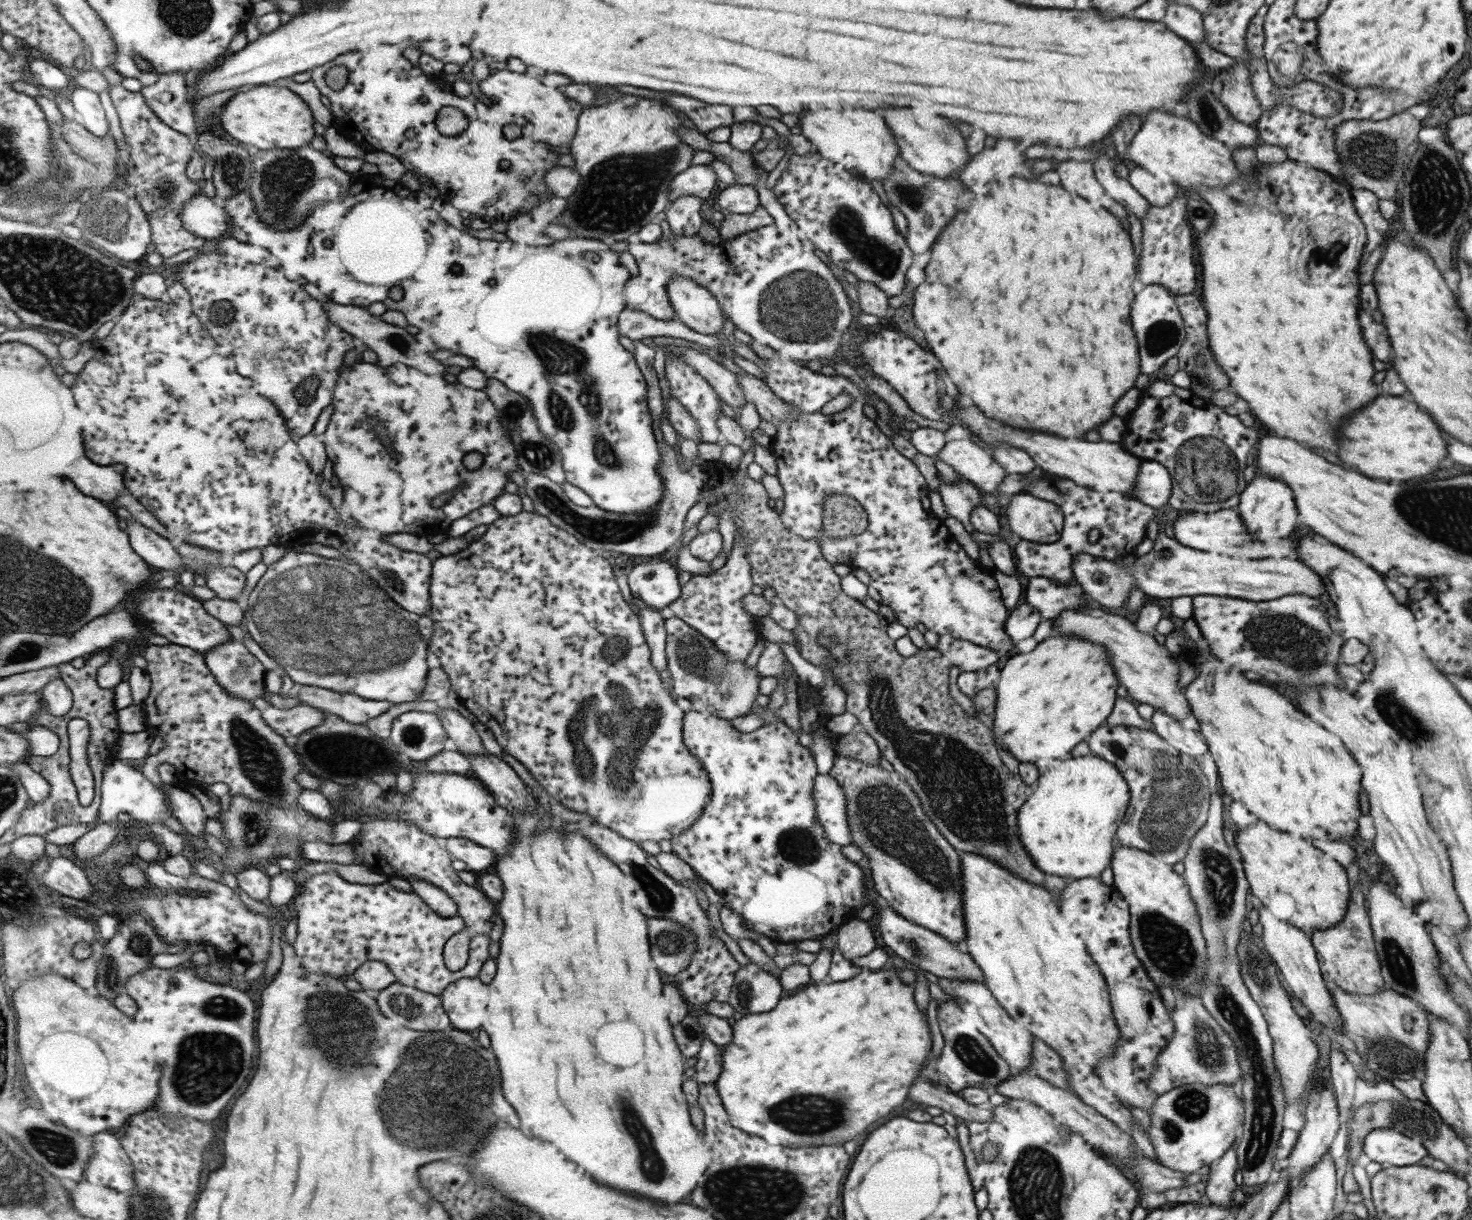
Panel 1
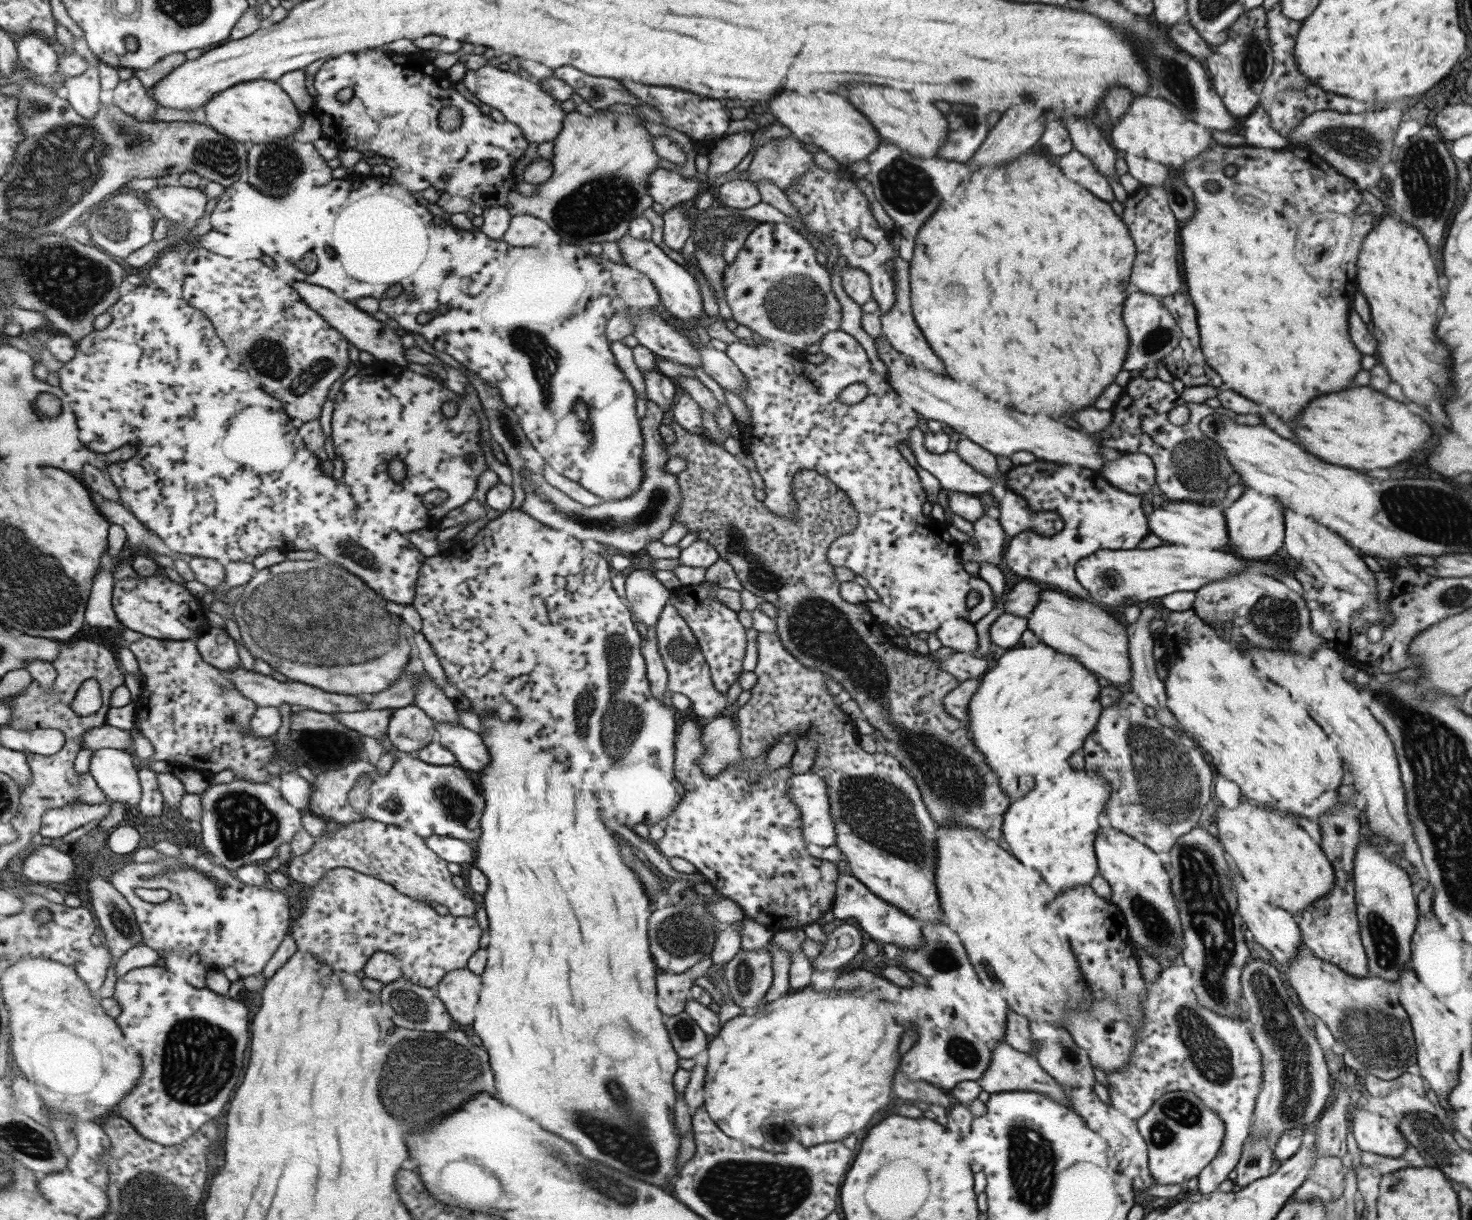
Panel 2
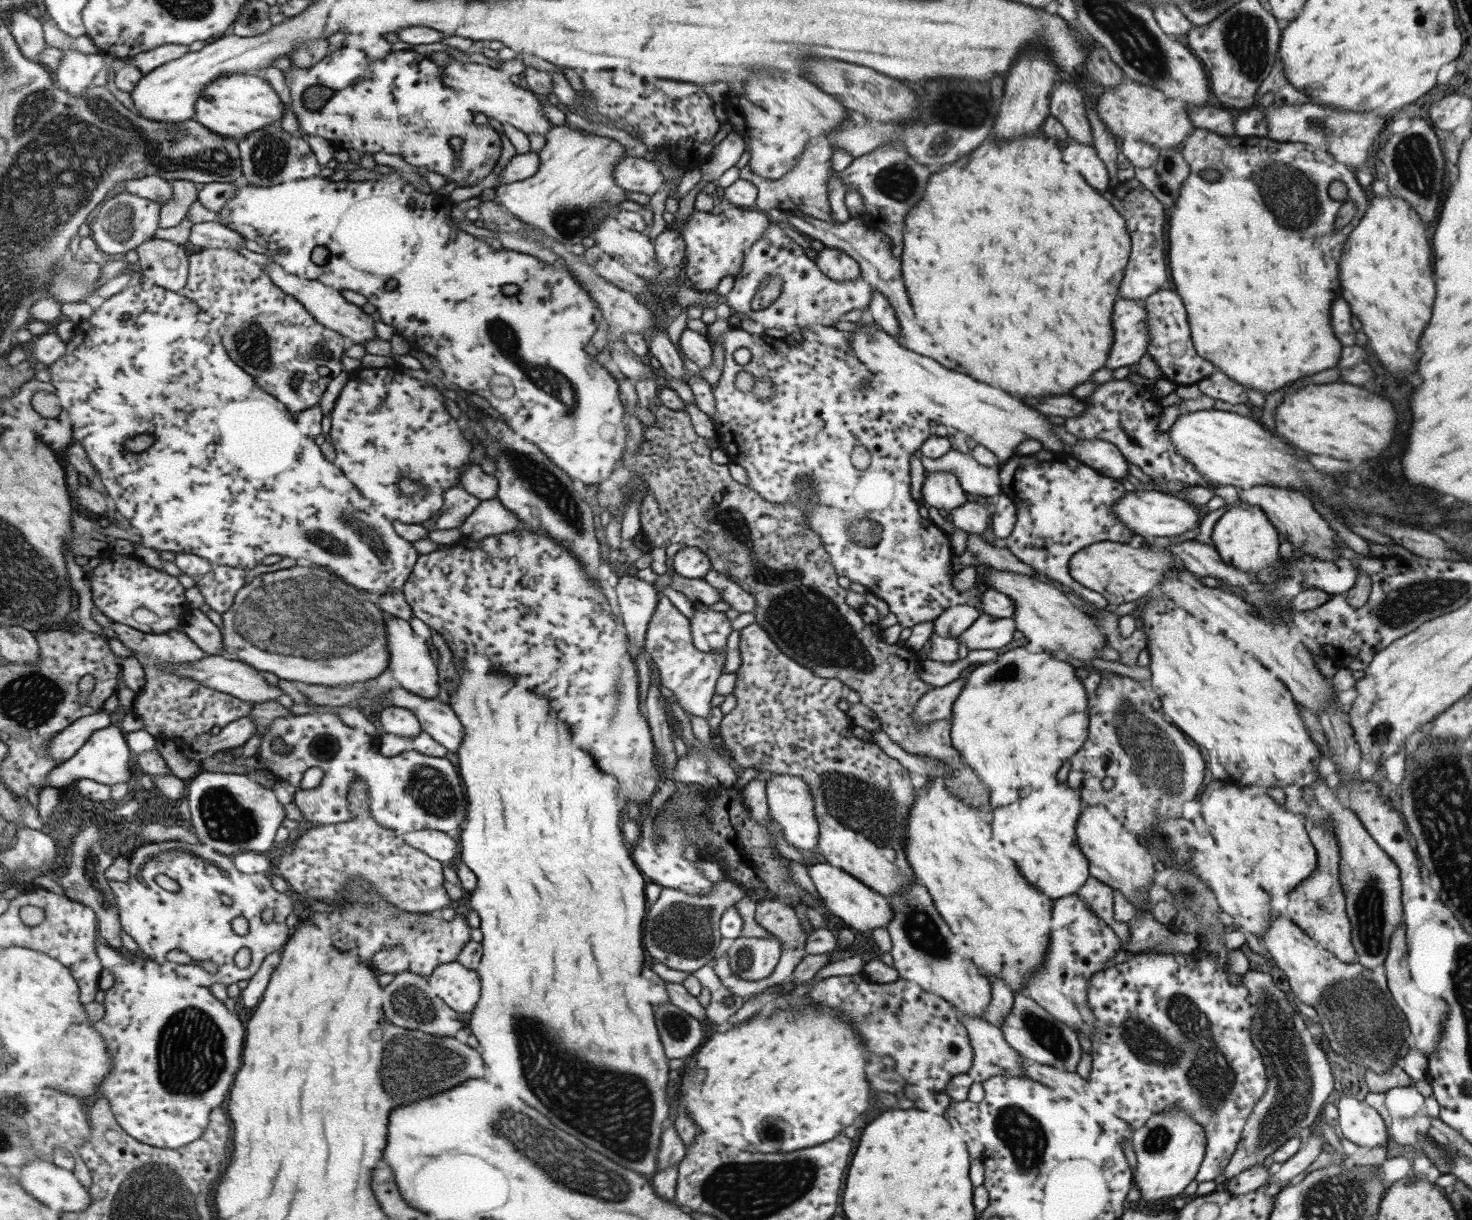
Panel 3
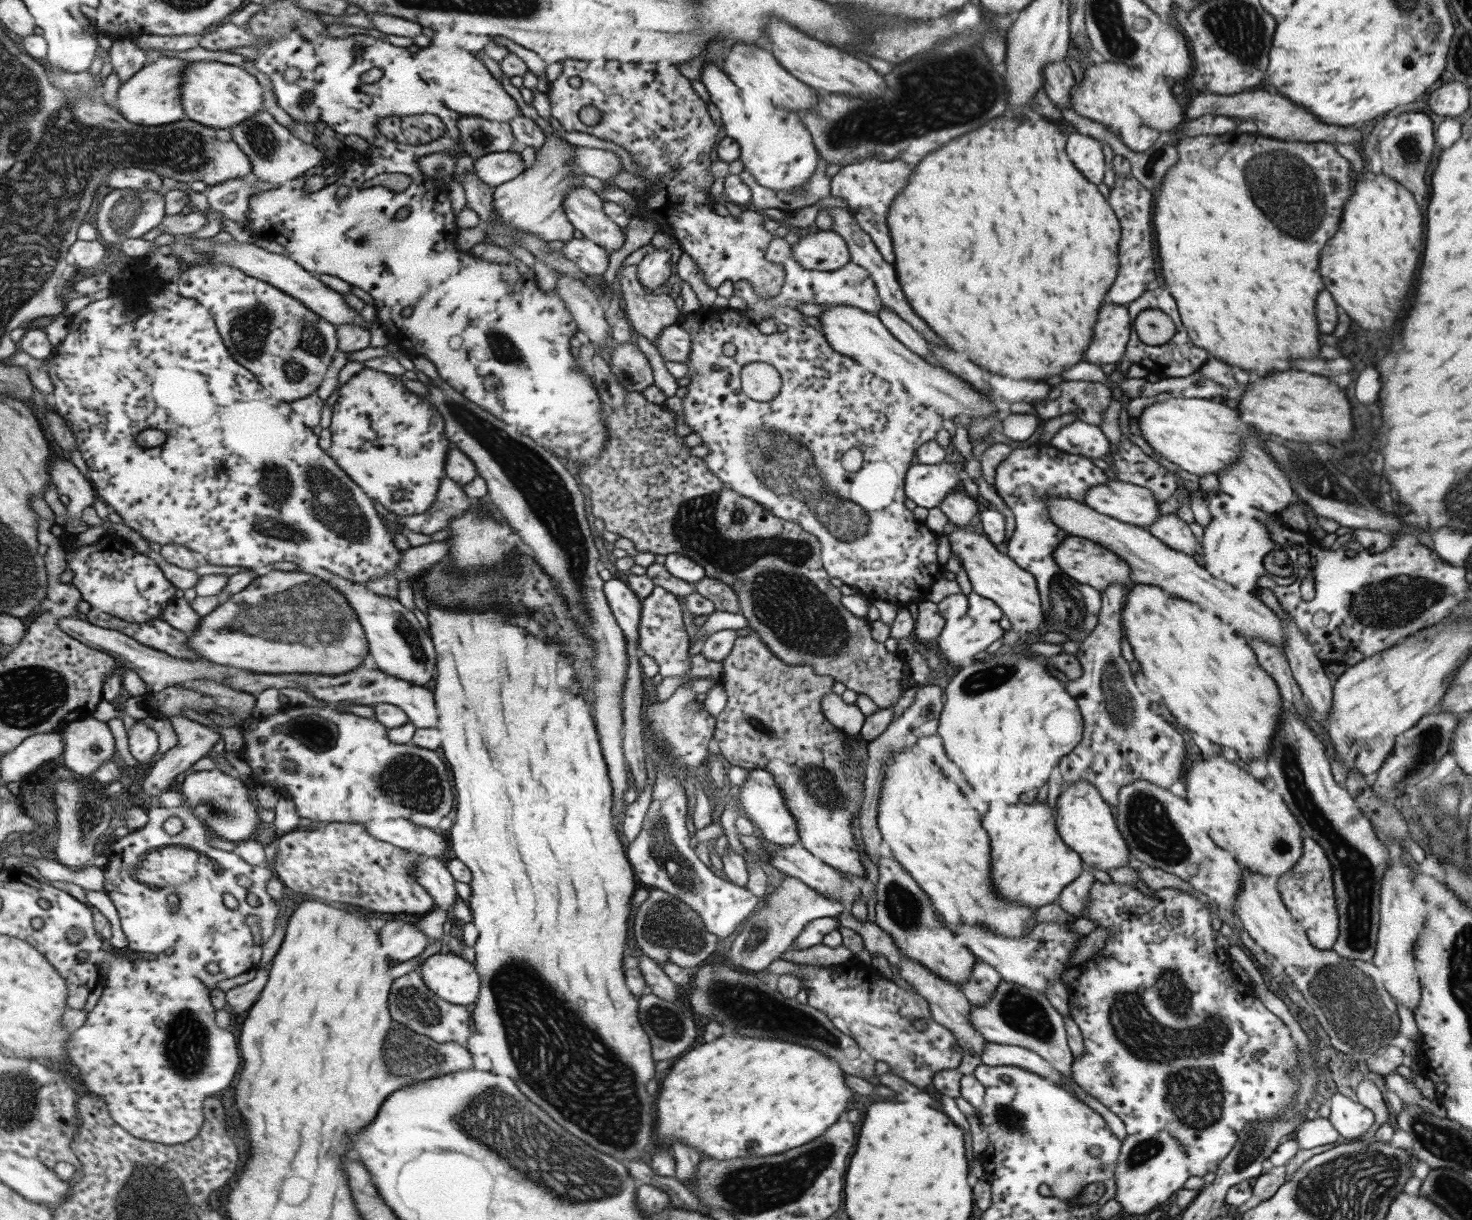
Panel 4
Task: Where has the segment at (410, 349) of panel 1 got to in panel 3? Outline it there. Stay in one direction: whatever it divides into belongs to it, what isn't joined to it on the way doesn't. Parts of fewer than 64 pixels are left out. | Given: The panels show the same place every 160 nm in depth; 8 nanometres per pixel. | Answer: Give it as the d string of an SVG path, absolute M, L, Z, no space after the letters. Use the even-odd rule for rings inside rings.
M269 263L264 269L276 285L283 289L283 292L295 296L321 324L340 332L349 343L364 345L365 341L377 339L375 320L363 308L349 301L340 290L318 280L307 280L293 273L288 273L282 264Z

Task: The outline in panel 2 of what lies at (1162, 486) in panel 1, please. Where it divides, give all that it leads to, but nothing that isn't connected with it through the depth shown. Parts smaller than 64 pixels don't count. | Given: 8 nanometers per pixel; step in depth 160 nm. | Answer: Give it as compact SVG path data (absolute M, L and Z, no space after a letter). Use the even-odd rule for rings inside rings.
M1120 453L1115 460L1106 460L1100 468L1100 475L1115 488L1132 495L1150 496L1152 486L1155 486L1154 466L1146 454Z

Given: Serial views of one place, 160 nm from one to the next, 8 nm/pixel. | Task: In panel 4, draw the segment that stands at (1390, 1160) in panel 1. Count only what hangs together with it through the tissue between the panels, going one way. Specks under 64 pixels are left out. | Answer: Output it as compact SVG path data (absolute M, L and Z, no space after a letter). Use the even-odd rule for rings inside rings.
M1344 1091L1333 1093L1327 1101L1331 1110L1328 1122L1347 1140L1361 1139L1373 1124L1373 1114L1354 1098L1344 1095Z

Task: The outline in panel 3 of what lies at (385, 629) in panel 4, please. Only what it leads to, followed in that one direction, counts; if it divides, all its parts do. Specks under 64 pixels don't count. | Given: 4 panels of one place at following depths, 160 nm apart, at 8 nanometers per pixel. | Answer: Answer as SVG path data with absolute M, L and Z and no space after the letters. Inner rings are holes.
M385 611L385 621L387 621L387 637L389 637L388 651L392 653L392 660L386 668L397 680L399 686L410 690L413 694L429 700L438 700L439 690L439 672L437 672L437 663L431 658L429 646L419 636L413 632L411 624L404 618L399 618L390 612Z

